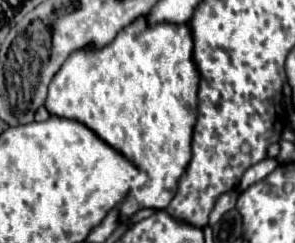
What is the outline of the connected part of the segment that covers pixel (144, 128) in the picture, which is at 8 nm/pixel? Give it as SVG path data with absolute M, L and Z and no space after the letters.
M147 16L135 18L109 46L97 48L89 44L75 50L53 76L45 100L49 114L83 122L143 172L143 186L131 190L121 204L121 220L129 220L139 208L167 208L171 202L177 190L177 180L191 158L191 136L197 122L197 84L199 70L193 58L193 32L189 24L159 22L151 26Z

